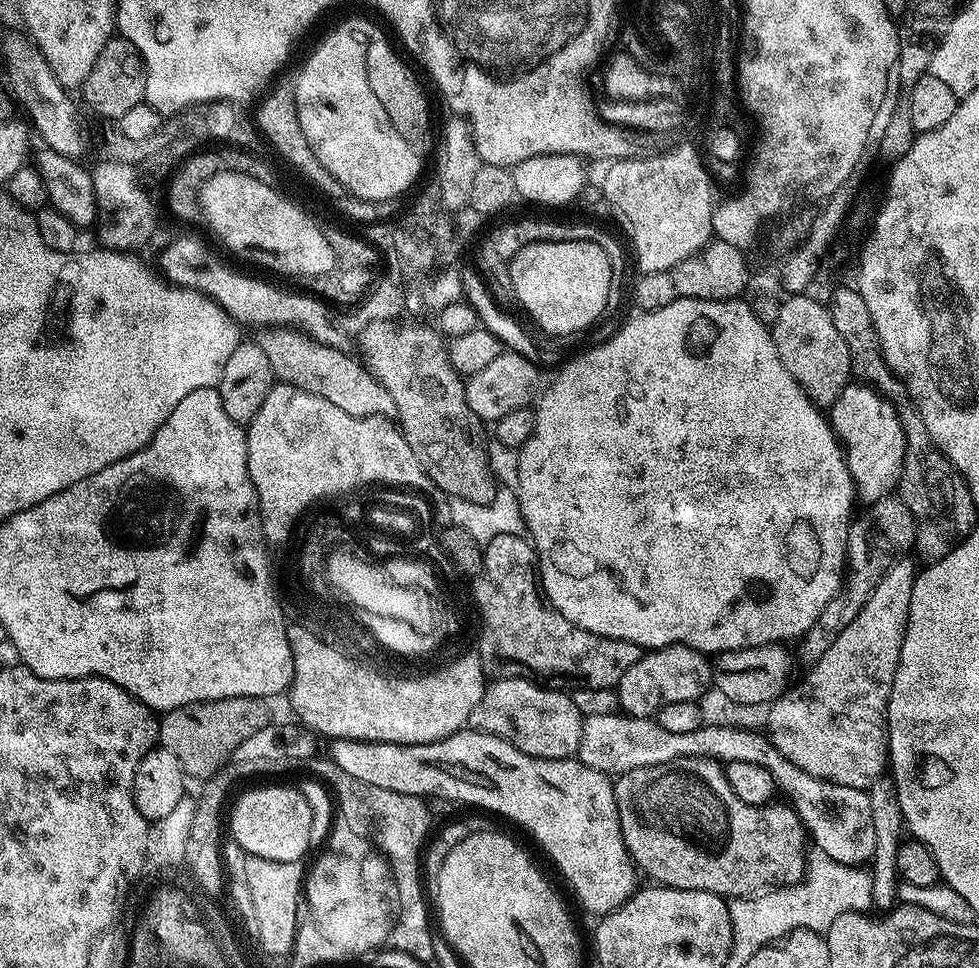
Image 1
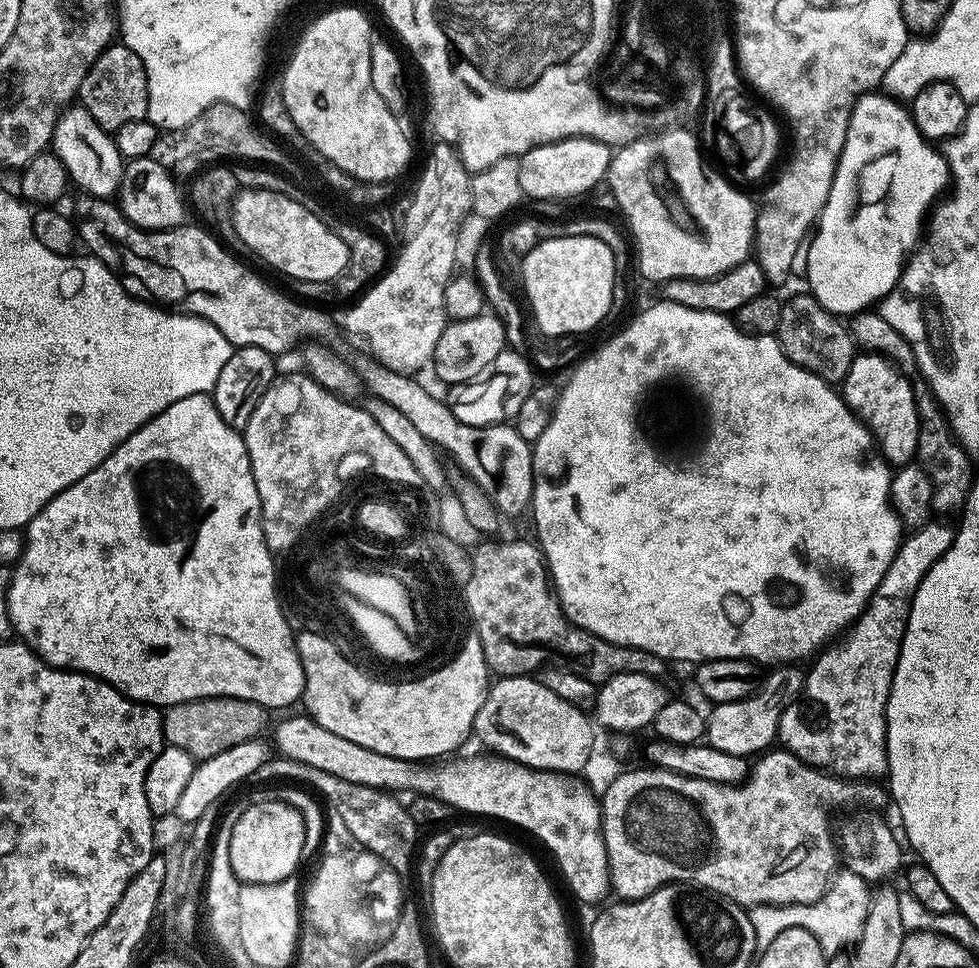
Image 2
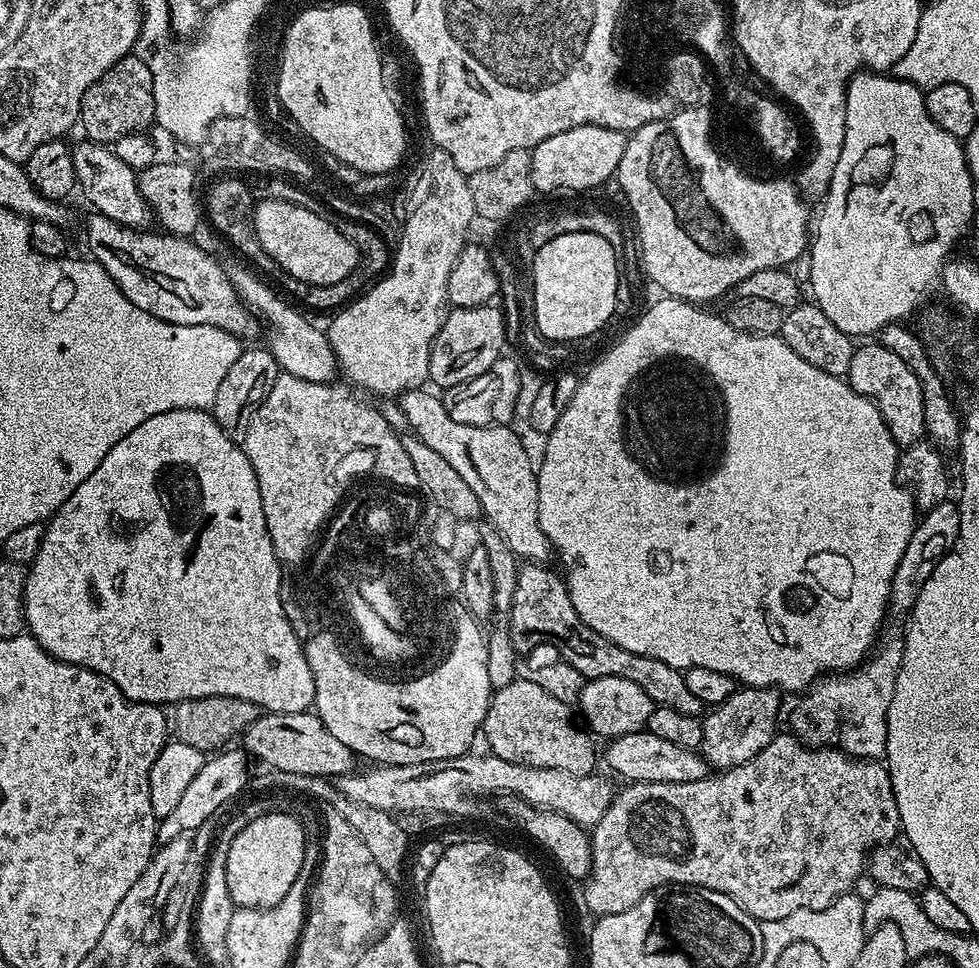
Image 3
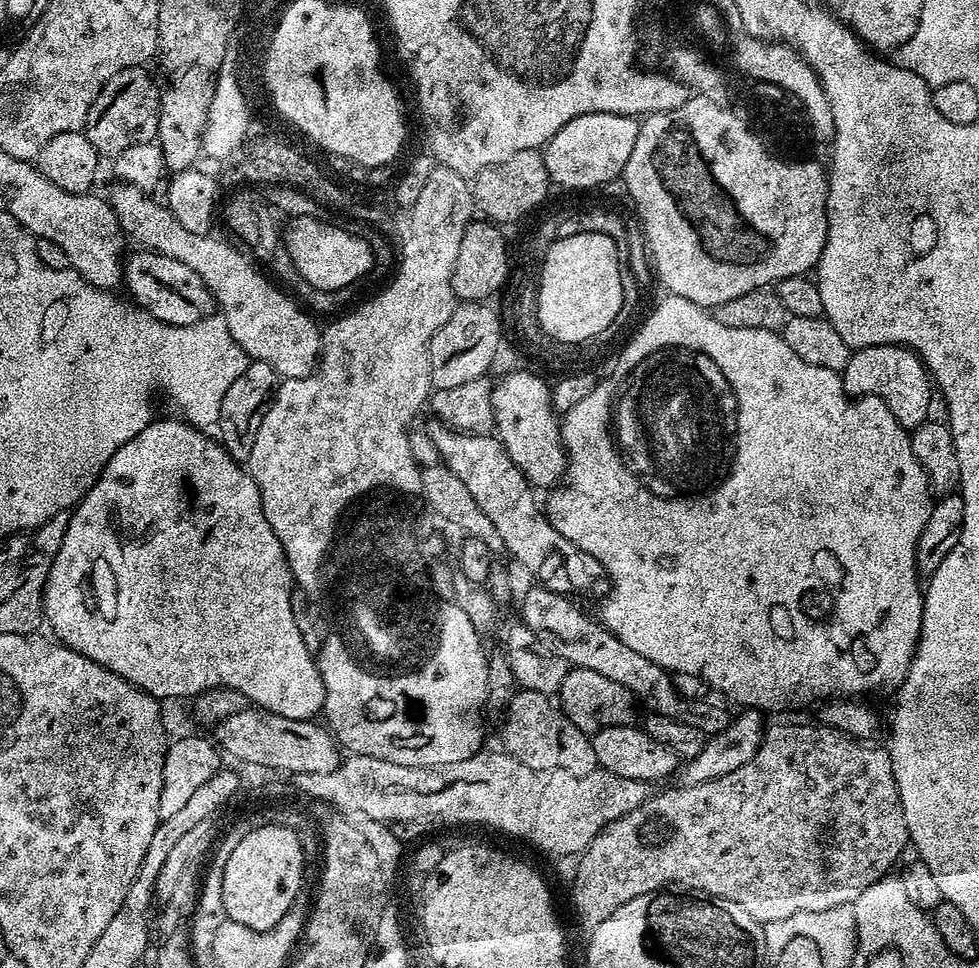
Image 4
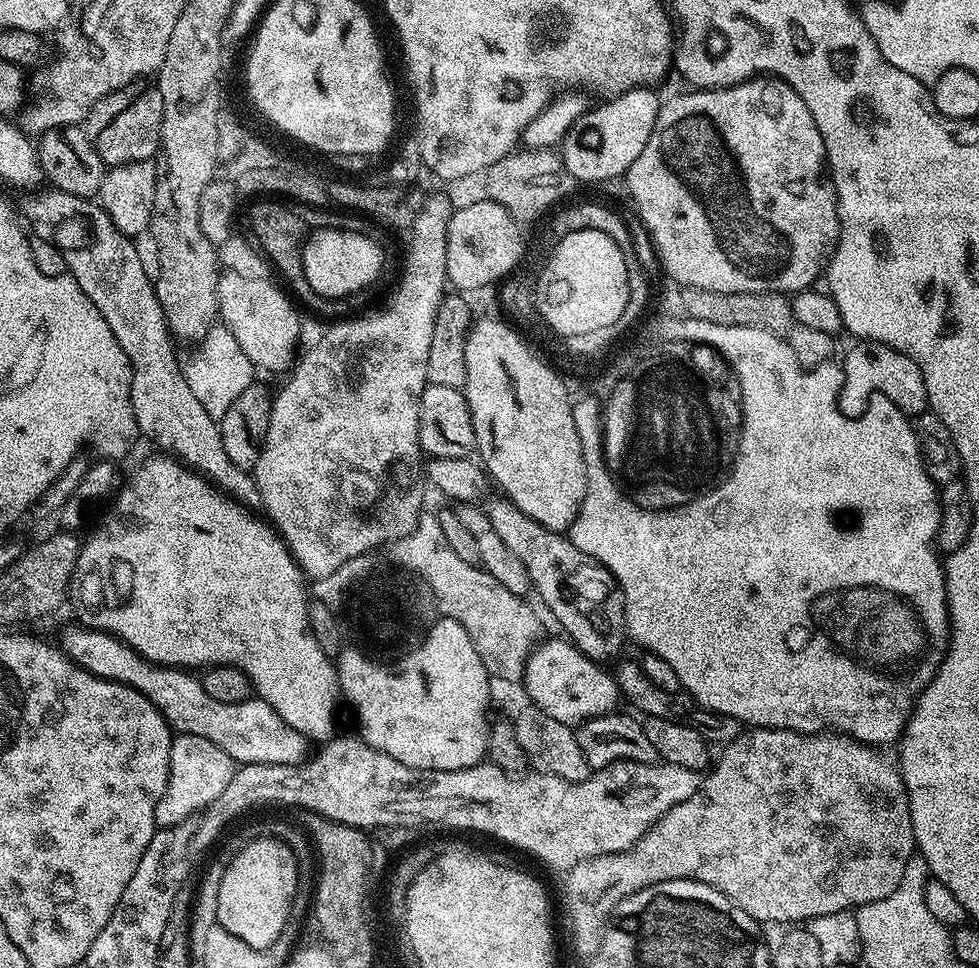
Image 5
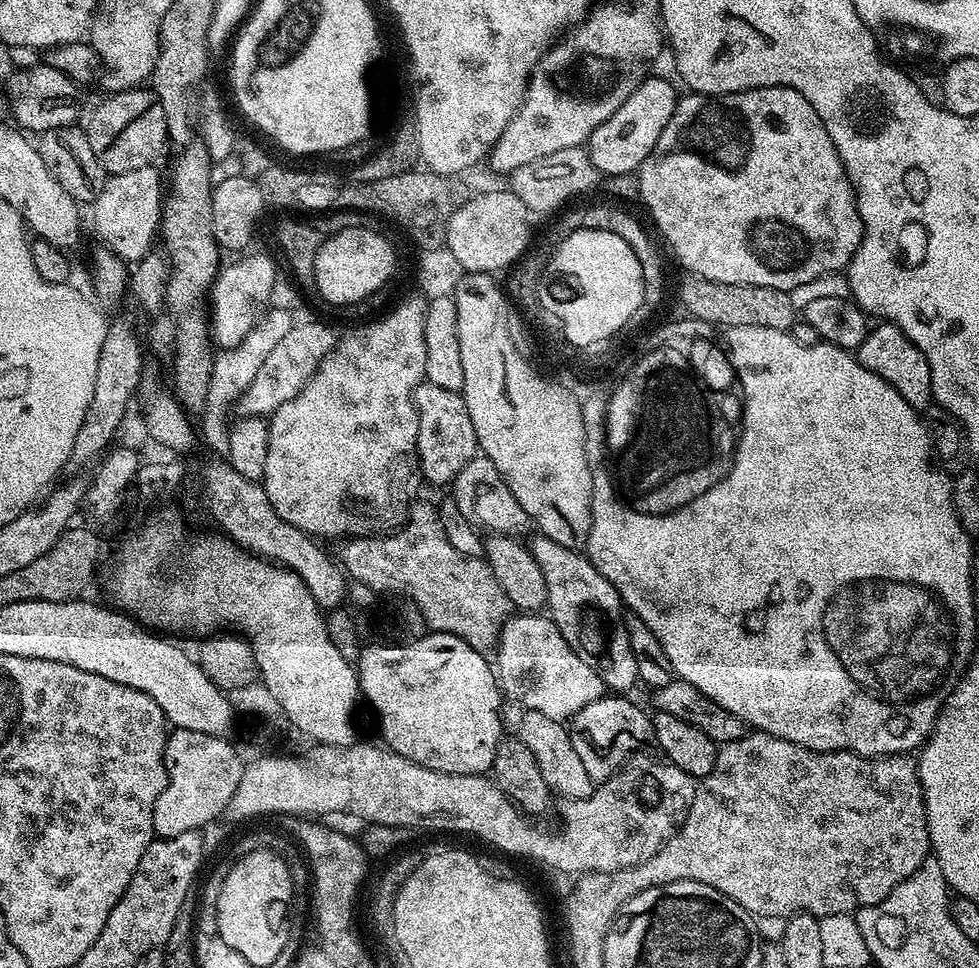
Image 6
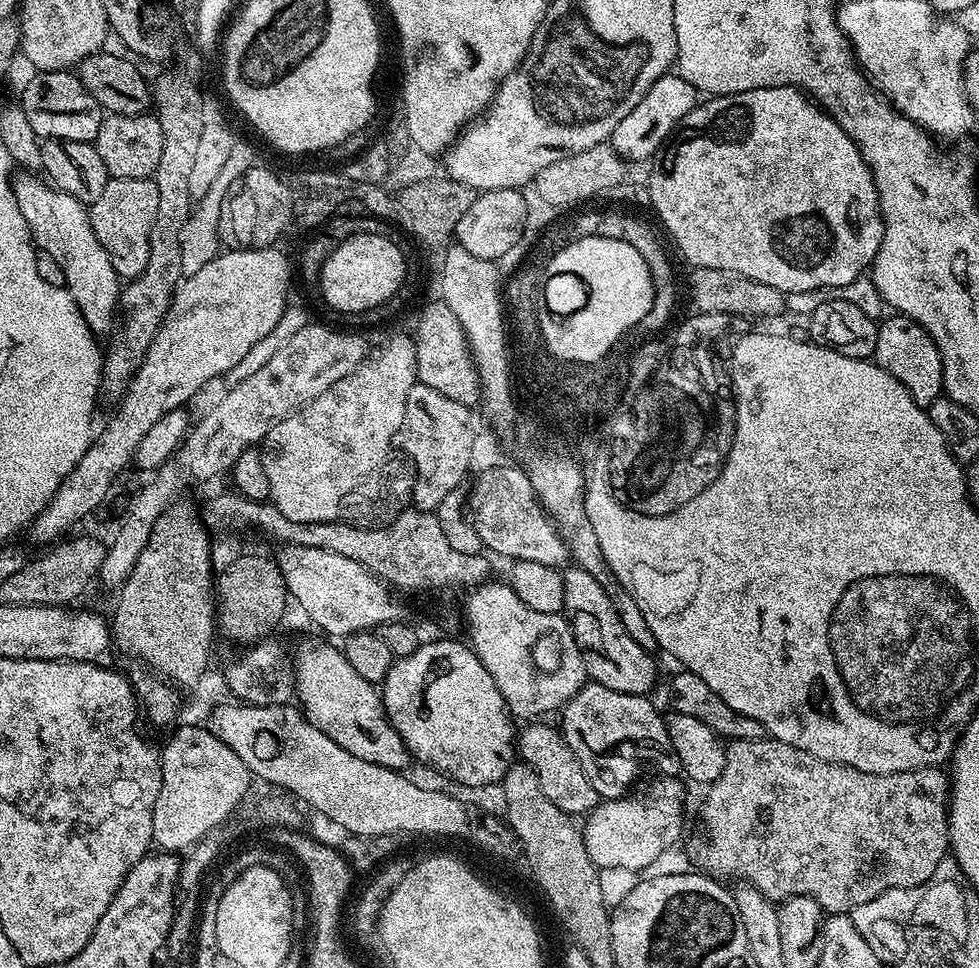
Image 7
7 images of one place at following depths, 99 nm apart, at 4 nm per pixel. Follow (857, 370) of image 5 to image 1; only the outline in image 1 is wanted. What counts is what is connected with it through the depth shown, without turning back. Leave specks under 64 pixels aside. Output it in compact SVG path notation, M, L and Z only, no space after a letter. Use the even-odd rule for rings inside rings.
M849 382L830 409L830 423L844 449L856 484L856 495L865 505L897 491L908 447L896 407L864 382Z

